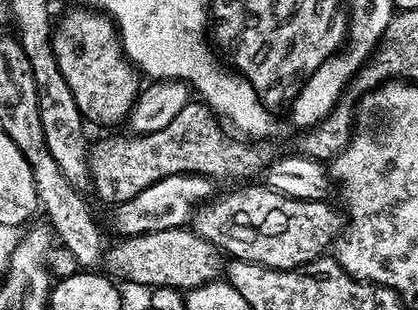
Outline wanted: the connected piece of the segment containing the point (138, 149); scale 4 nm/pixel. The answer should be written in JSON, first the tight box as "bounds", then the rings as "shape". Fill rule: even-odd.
{"bounds":[88,103,274,207],"shape":[[[190,103],[166,123],[162,131],[153,133],[141,133],[129,136],[129,141],[124,137],[112,137],[109,141],[100,141],[91,146],[88,166],[92,172],[92,189],[104,201],[109,201],[109,206],[115,207],[122,204],[126,199],[134,199],[138,191],[146,191],[150,183],[158,183],[158,179],[166,179],[170,175],[182,175],[183,173],[197,173],[203,177],[212,178],[213,182],[238,181],[244,183],[247,177],[259,178],[267,169],[268,164],[274,160],[271,144],[253,143],[248,139],[241,139],[232,135],[228,138],[224,134],[225,126],[221,118],[217,117],[207,105],[203,103]]]}

